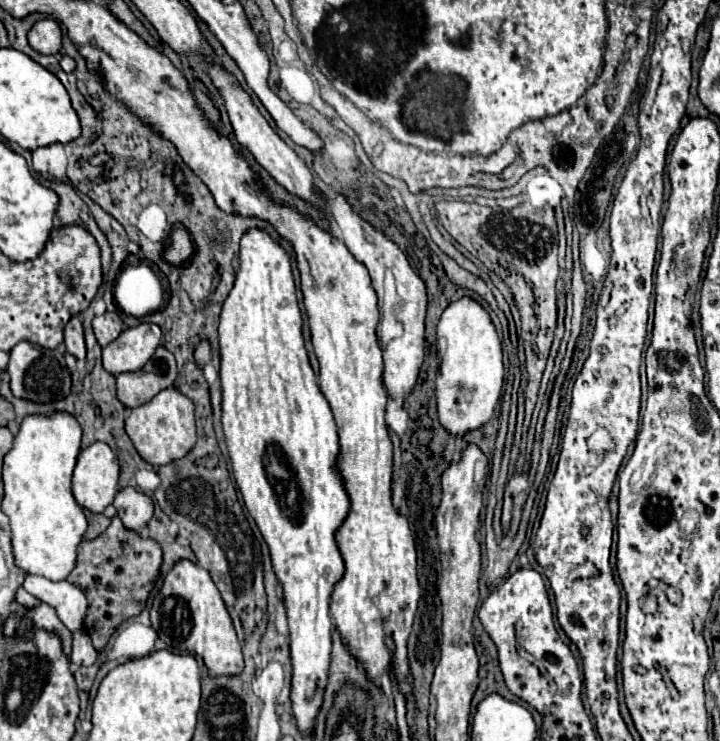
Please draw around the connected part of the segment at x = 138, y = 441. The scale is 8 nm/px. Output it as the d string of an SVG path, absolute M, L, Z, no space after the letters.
M166 388L146 404L132 408L130 416L126 418L126 434L130 436L142 460L152 466L164 466L174 460L180 460L184 458L184 454L188 454L188 450L192 450L196 442L194 406L176 388Z

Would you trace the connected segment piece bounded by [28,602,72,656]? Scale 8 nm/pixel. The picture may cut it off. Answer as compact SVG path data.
M40 604L38 608L30 608L28 618L32 624L36 624L38 628L46 630L46 632L54 632L60 642L62 642L62 650L66 656L72 654L72 632L60 622L60 618L56 616L56 612L48 606L48 604Z

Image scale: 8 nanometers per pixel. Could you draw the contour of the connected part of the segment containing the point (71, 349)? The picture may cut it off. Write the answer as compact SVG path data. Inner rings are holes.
M78 316L70 318L68 326L64 328L64 346L66 352L76 356L78 360L86 358L86 346L84 346L84 332L82 332L82 322Z

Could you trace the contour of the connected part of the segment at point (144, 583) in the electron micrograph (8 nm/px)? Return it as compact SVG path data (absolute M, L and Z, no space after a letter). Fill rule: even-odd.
M118 516L112 524L94 540L80 542L78 564L68 576L68 582L78 586L88 600L88 614L84 620L84 632L92 638L92 644L102 652L116 632L116 628L132 616L138 616L146 608L146 600L154 588L154 580L160 574L162 550L158 542L144 540L140 534L124 528Z

